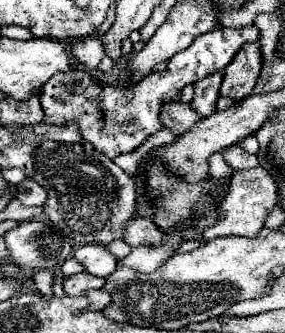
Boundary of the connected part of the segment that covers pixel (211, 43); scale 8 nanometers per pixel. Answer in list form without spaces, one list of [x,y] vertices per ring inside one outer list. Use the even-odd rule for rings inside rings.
[[[240,27],[240,29],[216,29],[212,33],[198,35],[188,49],[176,53],[168,61],[166,73],[150,73],[146,79],[136,83],[130,89],[114,87],[102,83],[98,77],[86,71],[58,71],[52,75],[50,81],[44,85],[40,103],[44,109],[46,123],[66,123],[76,121],[80,133],[86,141],[90,141],[96,151],[104,153],[106,157],[114,159],[116,155],[134,151],[146,137],[162,129],[160,123],[160,109],[164,101],[172,101],[178,91],[186,85],[204,79],[214,71],[224,71],[226,65],[234,59],[234,55],[248,43],[258,41],[260,31],[258,27]]]

